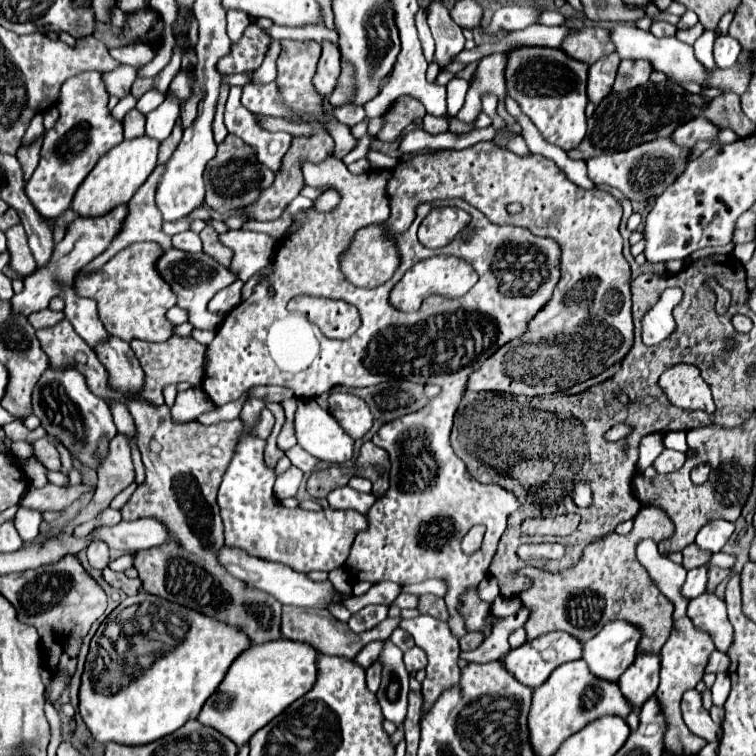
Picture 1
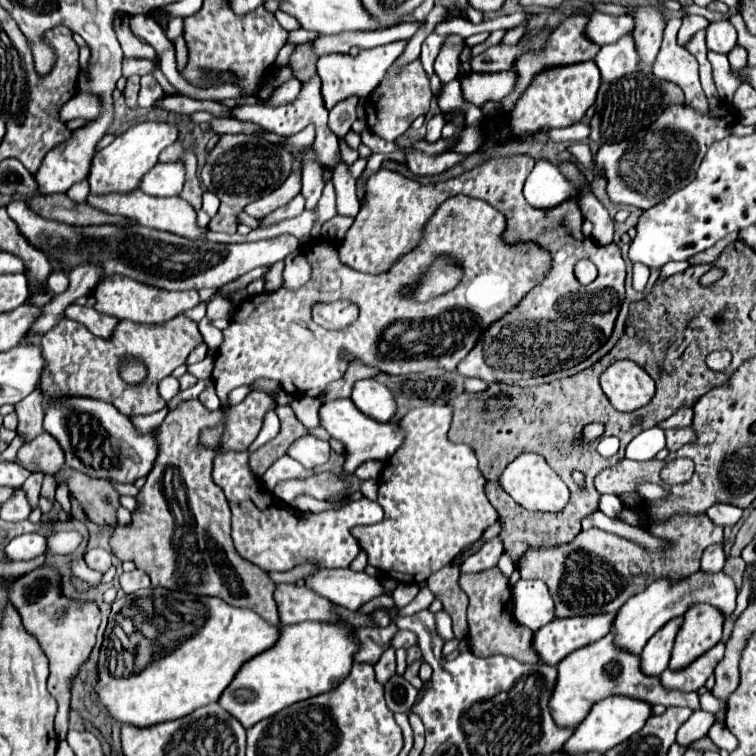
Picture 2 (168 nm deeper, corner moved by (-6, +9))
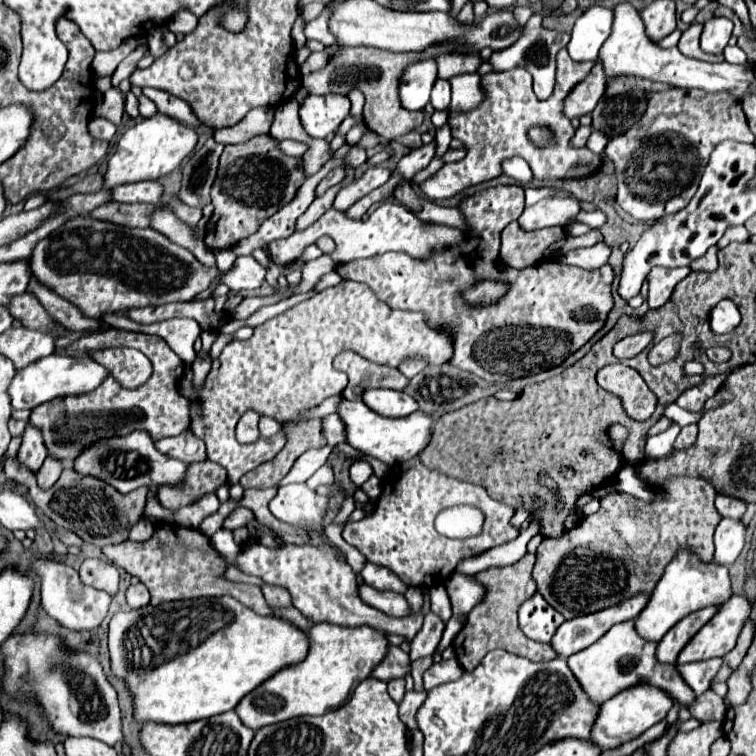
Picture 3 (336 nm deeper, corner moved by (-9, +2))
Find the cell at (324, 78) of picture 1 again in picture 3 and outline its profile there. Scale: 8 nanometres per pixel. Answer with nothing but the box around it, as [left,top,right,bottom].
[299,95,349,137]

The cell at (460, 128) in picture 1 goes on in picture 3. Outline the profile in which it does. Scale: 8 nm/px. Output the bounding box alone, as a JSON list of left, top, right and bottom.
[587,131,607,153]

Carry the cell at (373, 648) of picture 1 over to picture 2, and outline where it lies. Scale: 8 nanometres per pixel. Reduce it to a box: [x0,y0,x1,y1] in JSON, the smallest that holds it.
[390,630,416,648]

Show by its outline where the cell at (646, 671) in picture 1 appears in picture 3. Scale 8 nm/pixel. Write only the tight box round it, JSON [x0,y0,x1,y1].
[657,605,719,663]

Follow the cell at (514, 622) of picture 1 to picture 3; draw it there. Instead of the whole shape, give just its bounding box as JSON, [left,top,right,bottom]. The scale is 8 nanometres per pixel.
[519,593,563,643]

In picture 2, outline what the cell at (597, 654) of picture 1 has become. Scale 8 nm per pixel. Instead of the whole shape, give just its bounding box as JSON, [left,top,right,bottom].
[612,570,736,656]

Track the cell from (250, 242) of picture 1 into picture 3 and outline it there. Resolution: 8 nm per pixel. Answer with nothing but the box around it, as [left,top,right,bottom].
[315,167,345,197]

